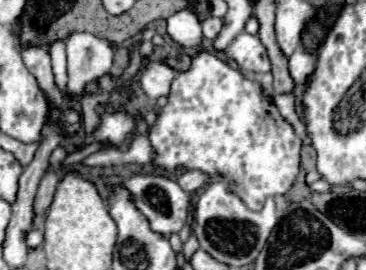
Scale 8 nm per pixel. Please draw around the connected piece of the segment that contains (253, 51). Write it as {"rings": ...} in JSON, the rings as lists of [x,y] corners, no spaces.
{"rings":[[[242,32],[232,40],[232,44],[226,48],[226,56],[232,58],[246,72],[266,74],[272,68],[266,48],[262,46],[260,38],[248,32]]]}

